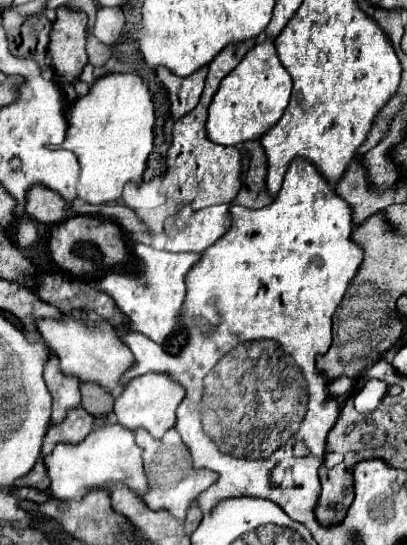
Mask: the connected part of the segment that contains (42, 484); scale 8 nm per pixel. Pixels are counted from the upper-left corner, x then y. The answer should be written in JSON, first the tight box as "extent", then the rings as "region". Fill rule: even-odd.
{"extent":[20,459,50,491],"region":[[[38,459],[36,465],[32,467],[32,471],[24,479],[20,479],[20,487],[24,487],[24,485],[26,487],[36,487],[40,491],[50,487],[50,479],[48,479],[48,473],[44,469],[44,461],[42,459]]]}

